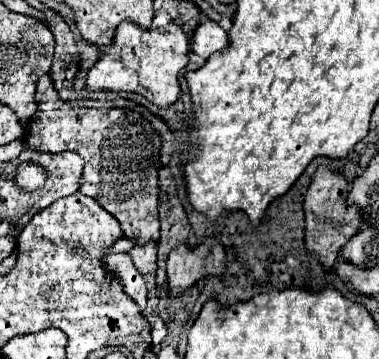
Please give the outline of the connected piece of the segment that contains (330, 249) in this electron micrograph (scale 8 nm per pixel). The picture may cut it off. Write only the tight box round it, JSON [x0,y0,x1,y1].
[304,165,362,271]

